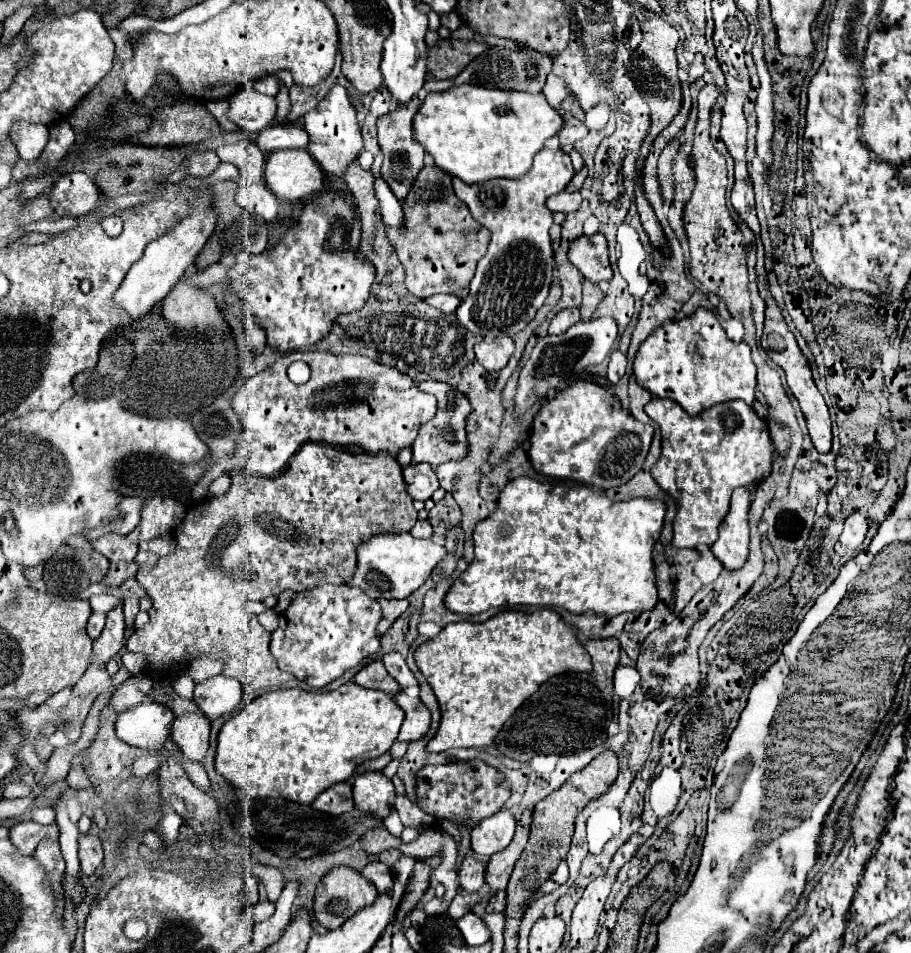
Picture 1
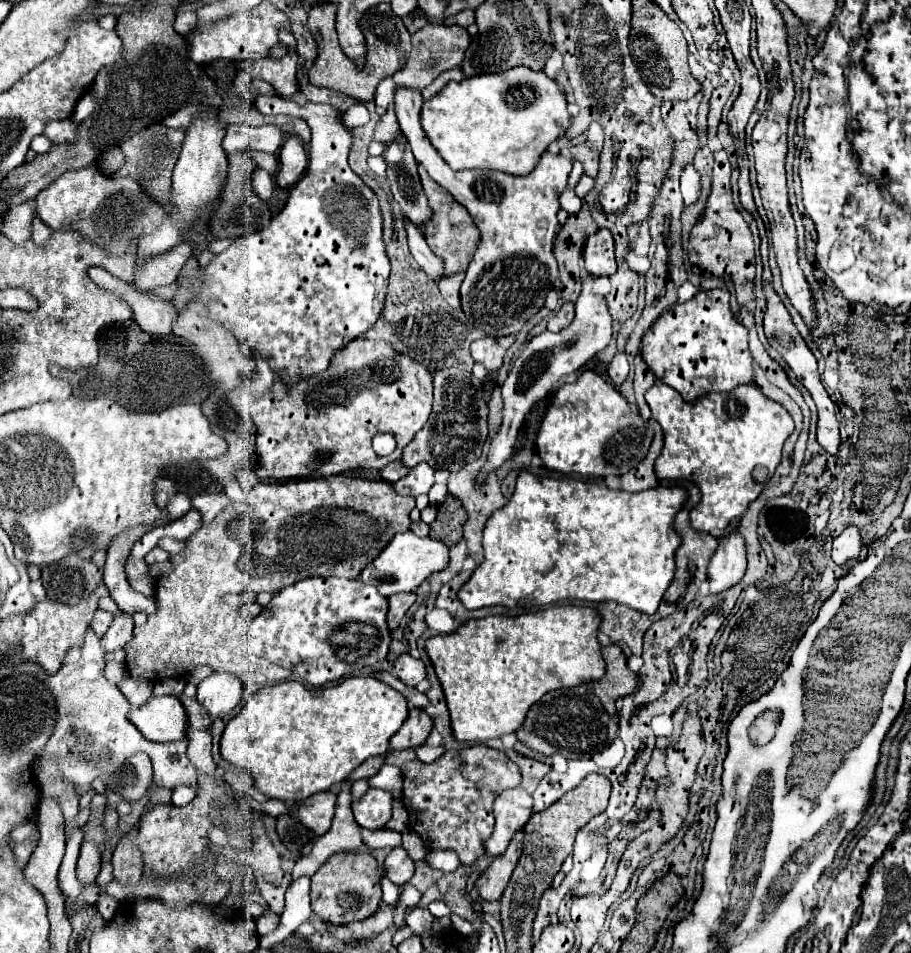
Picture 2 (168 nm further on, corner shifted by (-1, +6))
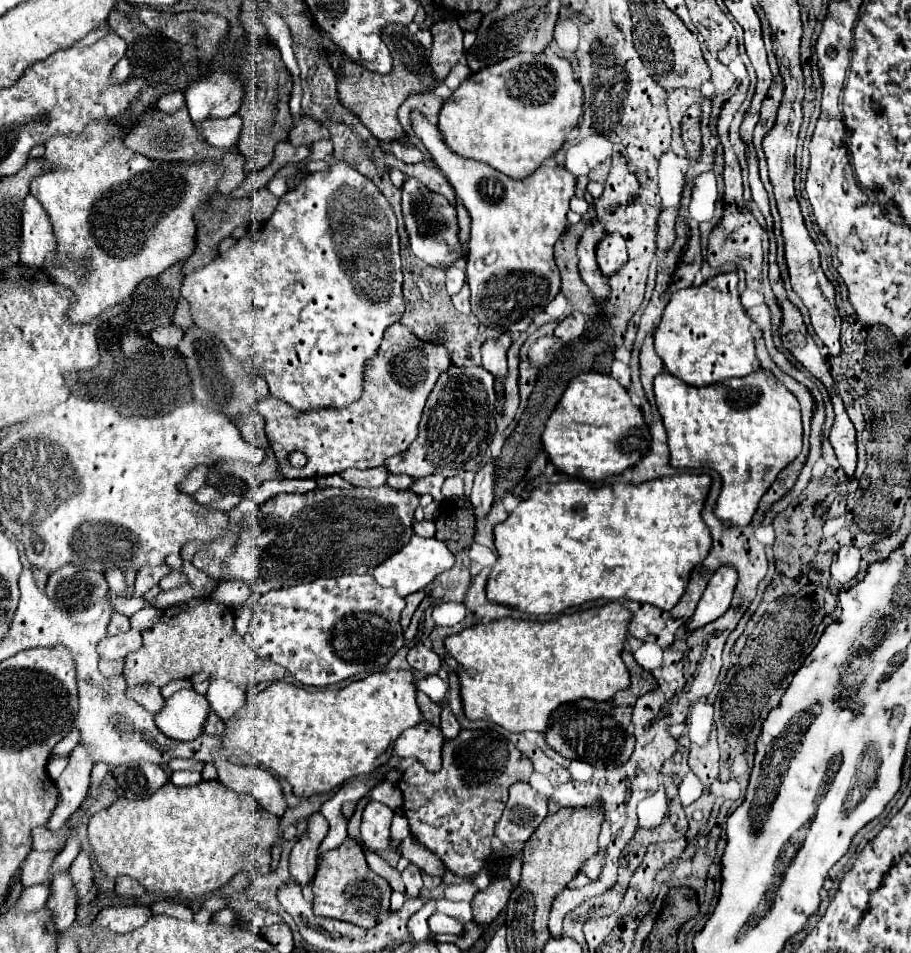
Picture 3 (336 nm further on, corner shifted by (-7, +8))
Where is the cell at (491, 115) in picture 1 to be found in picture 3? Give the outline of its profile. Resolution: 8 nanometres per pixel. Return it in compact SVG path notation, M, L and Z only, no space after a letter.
M519 53L511 59L505 59L503 63L485 67L473 73L469 79L465 79L465 83L459 85L459 89L455 89L453 95L443 103L439 111L437 129L441 131L445 145L453 153L465 159L483 161L513 179L525 179L547 157L555 155L561 149L567 133L573 127L577 127L581 113L583 91L579 81L573 79L573 69L567 59L549 57L545 53L541 55Z

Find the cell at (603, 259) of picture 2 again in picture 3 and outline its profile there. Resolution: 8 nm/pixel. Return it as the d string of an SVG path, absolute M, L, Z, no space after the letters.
M607 233L597 243L597 263L603 275L613 275L627 263L625 239L619 233Z

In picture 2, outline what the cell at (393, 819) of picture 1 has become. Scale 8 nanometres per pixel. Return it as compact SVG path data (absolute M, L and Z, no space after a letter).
M403 847L393 849L393 851L387 855L383 867L385 867L385 877L391 879L391 881L397 883L397 885L407 883L407 881L413 877L413 871L415 871L413 861L411 861L411 857L405 853Z

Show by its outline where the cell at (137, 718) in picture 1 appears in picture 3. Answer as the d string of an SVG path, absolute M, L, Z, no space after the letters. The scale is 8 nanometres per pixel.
M181 689L173 693L161 711L155 715L157 729L177 741L193 741L209 715L207 699L193 689Z

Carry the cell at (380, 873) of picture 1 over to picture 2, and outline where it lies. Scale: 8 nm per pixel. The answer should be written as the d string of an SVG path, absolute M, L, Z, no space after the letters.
M383 877L381 879L381 889L383 889L383 901L393 905L397 901L397 897L399 897L399 887L395 883L391 883L387 877Z

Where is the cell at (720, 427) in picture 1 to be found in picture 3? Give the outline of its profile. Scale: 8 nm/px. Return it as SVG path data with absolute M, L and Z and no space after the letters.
M757 369L743 379L727 379L709 387L691 387L679 377L663 371L655 377L653 387L657 409L663 417L669 437L671 467L683 469L693 465L707 465L709 469L717 471L723 479L723 489L713 511L715 517L729 525L747 525L757 509L759 499L763 493L767 493L779 471L801 453L803 429L797 399L775 379L771 371L765 369Z

